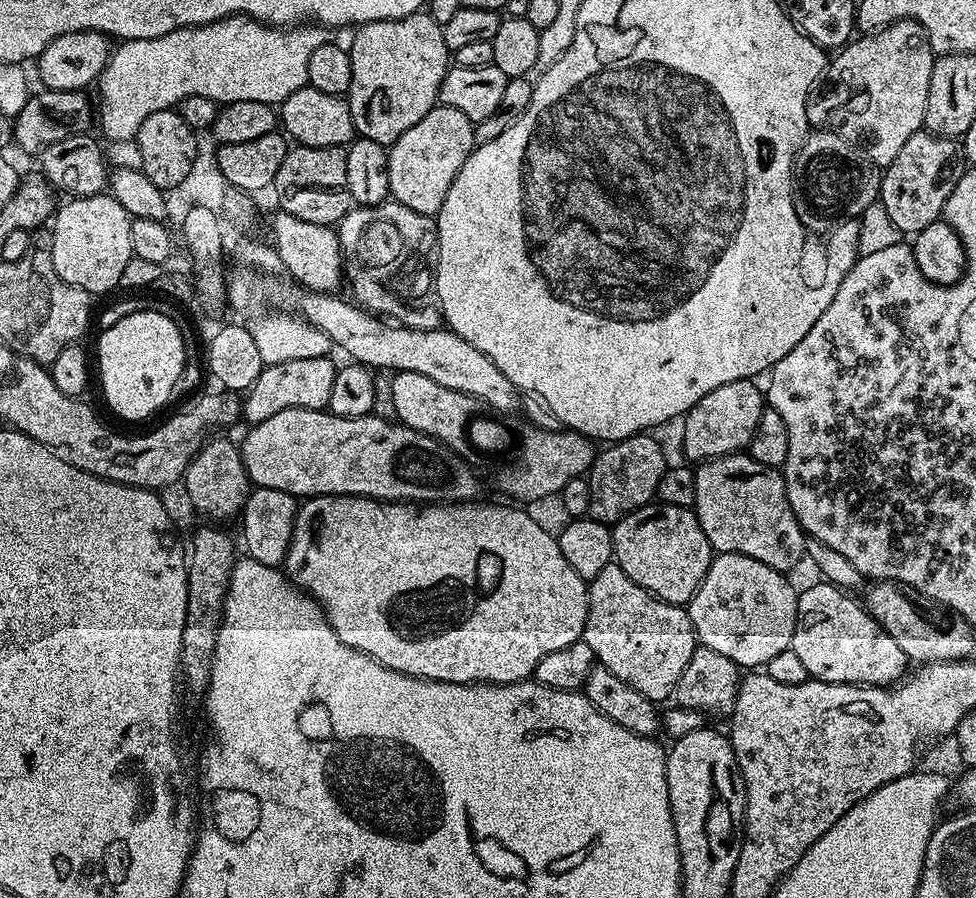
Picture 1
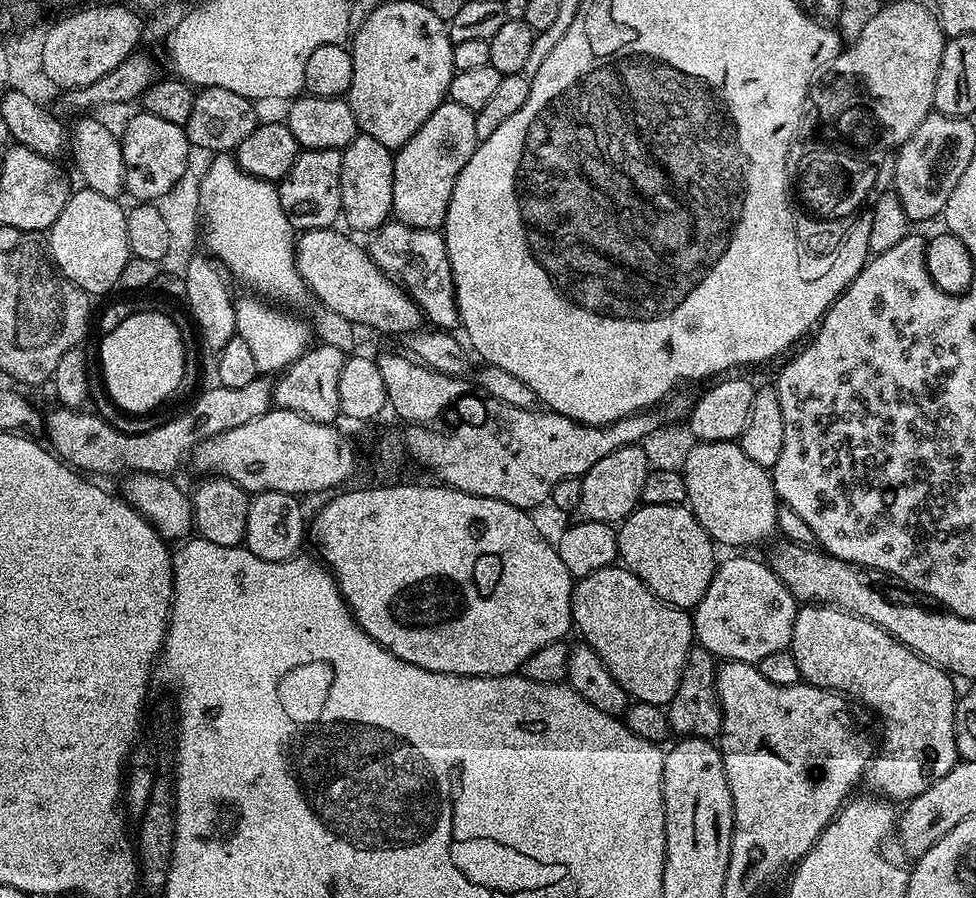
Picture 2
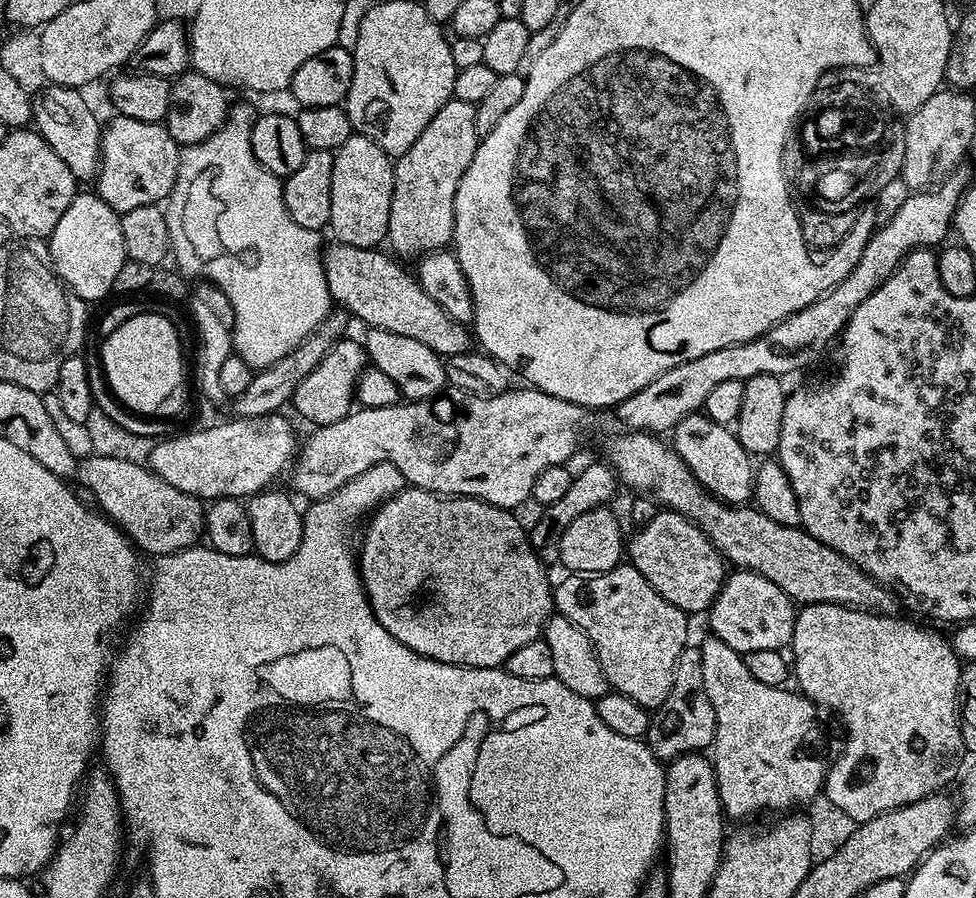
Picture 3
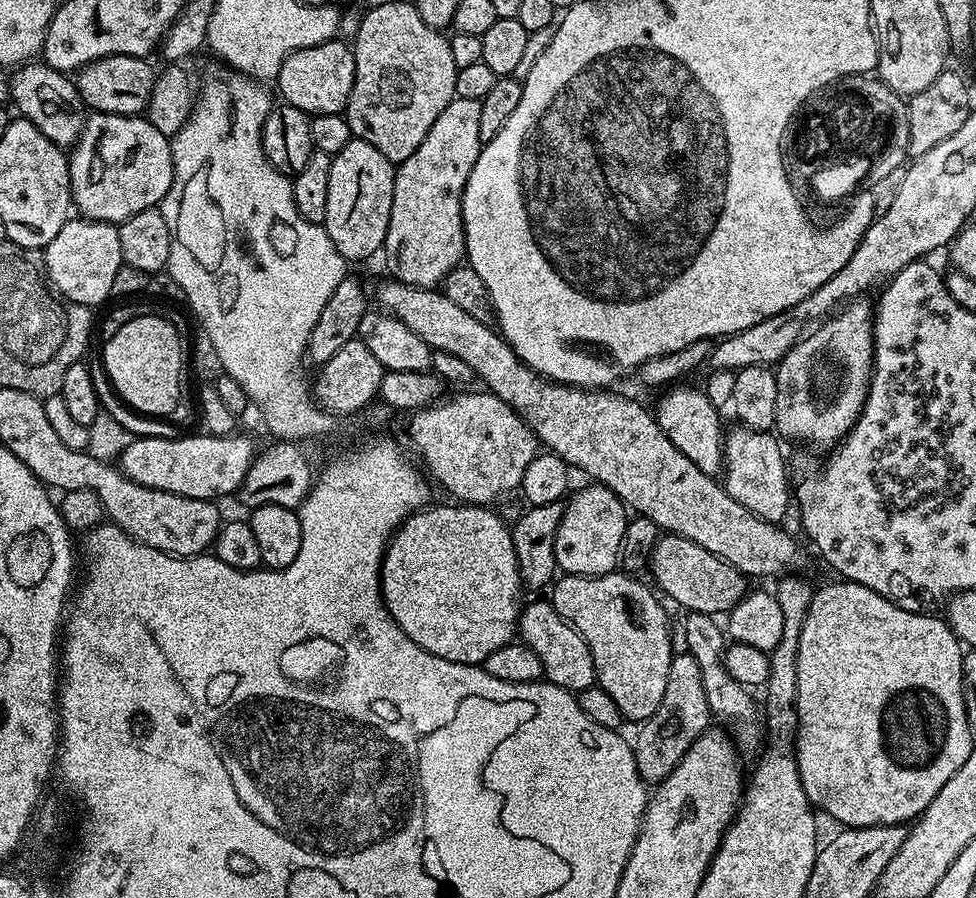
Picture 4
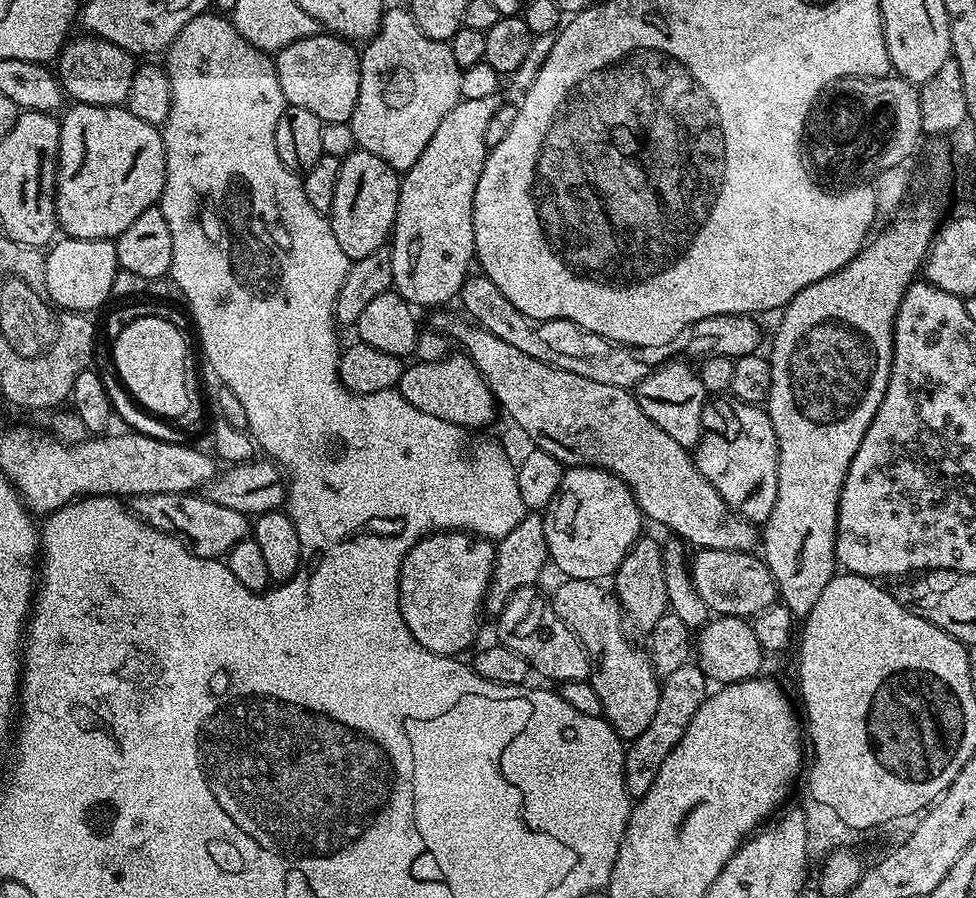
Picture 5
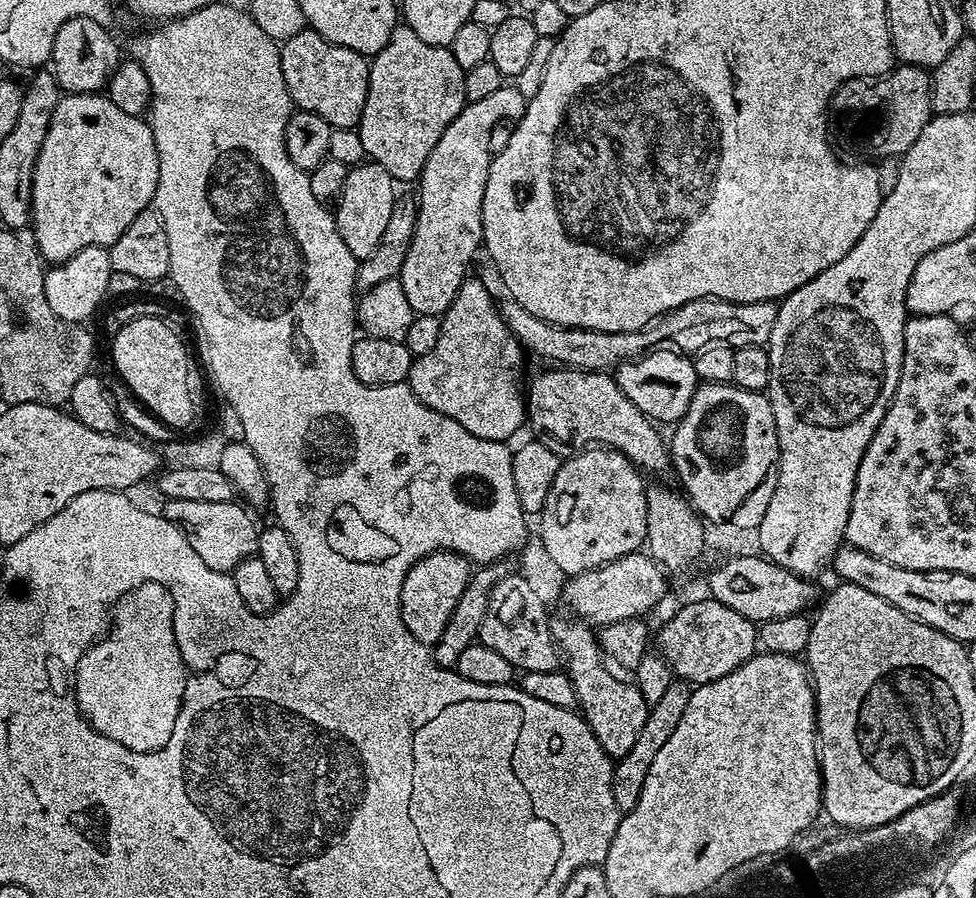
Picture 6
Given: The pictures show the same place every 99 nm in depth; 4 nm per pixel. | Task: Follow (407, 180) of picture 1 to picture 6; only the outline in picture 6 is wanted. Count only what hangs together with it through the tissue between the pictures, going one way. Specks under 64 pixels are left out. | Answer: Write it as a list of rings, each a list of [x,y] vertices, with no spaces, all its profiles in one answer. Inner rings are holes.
[[[502,86],[486,98],[478,98],[478,102],[465,103],[458,118],[442,130],[442,138],[430,150],[418,181],[420,196],[414,238],[398,277],[413,313],[443,316],[469,275],[468,267],[484,242],[482,202],[494,155],[490,150],[490,130],[494,130],[499,120],[519,120],[525,103],[515,86]]]

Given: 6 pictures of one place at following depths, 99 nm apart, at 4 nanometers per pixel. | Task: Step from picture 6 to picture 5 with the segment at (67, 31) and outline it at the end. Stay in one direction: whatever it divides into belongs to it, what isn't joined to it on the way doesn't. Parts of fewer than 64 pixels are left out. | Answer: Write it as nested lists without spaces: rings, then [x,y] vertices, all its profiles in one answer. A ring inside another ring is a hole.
[[[80,34],[77,40],[69,39],[61,48],[59,64],[58,79],[69,101],[110,108],[127,101],[138,60],[133,53],[122,50],[122,46],[114,46],[114,42],[106,42],[91,34]]]

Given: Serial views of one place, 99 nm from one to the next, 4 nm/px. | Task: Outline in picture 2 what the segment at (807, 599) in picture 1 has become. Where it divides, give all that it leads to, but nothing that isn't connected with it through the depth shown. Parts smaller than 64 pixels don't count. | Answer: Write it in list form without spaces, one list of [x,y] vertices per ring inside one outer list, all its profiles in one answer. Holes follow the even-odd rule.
[[[804,606],[797,611],[790,651],[807,683],[848,698],[857,696],[866,707],[873,708],[880,715],[884,741],[880,744],[880,753],[871,757],[866,769],[866,785],[872,791],[869,793],[884,798],[897,796],[901,802],[913,800],[922,794],[922,790],[938,782],[938,778],[950,774],[952,767],[958,763],[954,730],[958,688],[952,685],[953,677],[937,664],[910,650],[869,620],[831,606]]]

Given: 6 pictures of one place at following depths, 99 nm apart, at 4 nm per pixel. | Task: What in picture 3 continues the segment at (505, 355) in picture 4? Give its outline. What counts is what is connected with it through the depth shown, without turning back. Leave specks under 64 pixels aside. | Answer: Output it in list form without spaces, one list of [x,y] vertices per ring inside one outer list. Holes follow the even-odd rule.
[[[332,242],[329,248],[327,245],[323,249],[324,273],[333,301],[351,317],[356,319],[357,316],[364,326],[378,330],[394,330],[394,334],[414,338],[417,342],[422,342],[422,346],[430,346],[430,350],[434,350],[441,358],[467,353],[474,344],[474,336],[469,325],[458,322],[446,310],[442,310],[442,306],[438,306],[438,302],[434,302],[434,298],[430,298],[430,294],[422,290],[415,275],[400,265],[403,263],[399,259],[393,258],[387,251],[380,251],[384,250],[359,248],[339,242]],[[624,430],[608,444],[607,463],[616,473],[619,483],[633,488],[636,494],[647,494],[661,509],[682,514],[710,538],[713,546],[729,565],[746,572],[757,572],[770,578],[797,605],[845,604],[866,612],[892,614],[896,609],[897,593],[879,584],[857,564],[850,562],[838,550],[818,542],[803,527],[791,528],[774,522],[755,506],[726,504],[707,492],[682,462],[671,443],[664,444],[651,432]]]

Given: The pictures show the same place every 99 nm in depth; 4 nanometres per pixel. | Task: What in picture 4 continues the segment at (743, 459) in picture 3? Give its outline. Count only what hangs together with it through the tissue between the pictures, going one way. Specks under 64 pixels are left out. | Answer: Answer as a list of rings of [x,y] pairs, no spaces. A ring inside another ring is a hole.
[[[680,388],[672,392],[657,408],[654,408],[656,421],[660,429],[708,476],[716,476],[725,467],[726,457],[724,455],[724,441],[726,439],[726,428],[720,425],[721,409],[715,408],[710,398],[703,391],[696,388]]]

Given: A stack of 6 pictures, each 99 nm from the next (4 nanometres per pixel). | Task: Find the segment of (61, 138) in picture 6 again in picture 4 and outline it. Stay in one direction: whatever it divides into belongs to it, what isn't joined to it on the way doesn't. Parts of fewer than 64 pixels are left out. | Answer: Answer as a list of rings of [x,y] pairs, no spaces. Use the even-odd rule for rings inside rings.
[[[92,112],[85,119],[82,134],[68,156],[68,169],[75,211],[85,220],[101,220],[119,226],[126,218],[134,218],[134,214],[142,214],[142,210],[155,208],[166,198],[174,178],[172,145],[169,137],[154,130],[154,126],[143,115],[119,116]]]

